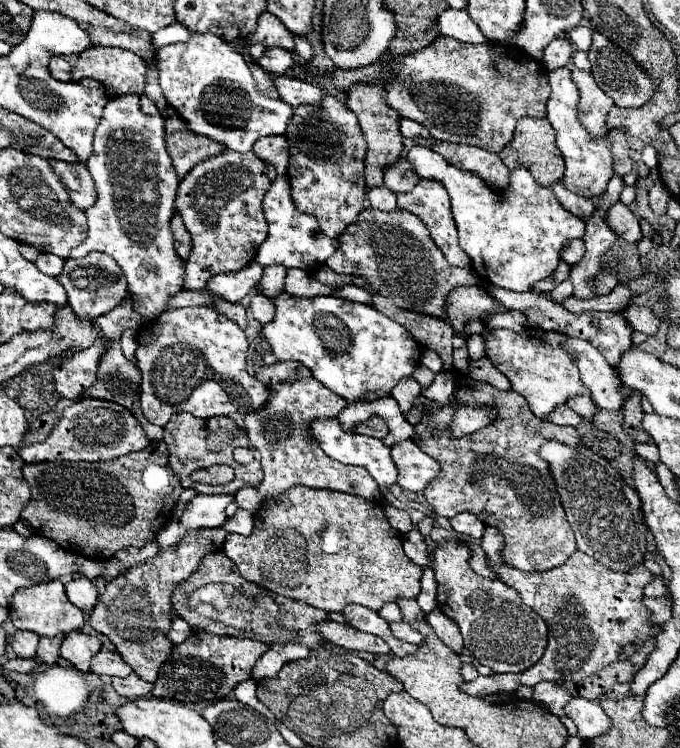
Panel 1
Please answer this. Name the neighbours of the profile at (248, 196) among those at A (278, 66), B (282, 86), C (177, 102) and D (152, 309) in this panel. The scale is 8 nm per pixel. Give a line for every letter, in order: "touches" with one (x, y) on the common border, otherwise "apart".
A: apart
B: apart
C: touches (238, 151)
D: touches (175, 196)

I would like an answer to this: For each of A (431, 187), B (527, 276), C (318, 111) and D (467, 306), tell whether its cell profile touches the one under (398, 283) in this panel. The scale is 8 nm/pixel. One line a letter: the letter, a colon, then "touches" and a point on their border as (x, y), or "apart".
A: touches (432, 239)
B: touches (477, 273)
C: touches (354, 221)
D: touches (449, 292)

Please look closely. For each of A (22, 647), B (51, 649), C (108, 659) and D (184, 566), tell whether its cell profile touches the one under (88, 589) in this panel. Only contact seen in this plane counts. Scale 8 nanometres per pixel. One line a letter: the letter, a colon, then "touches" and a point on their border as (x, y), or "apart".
A: apart
B: apart
C: apart
D: touches (94, 605)

